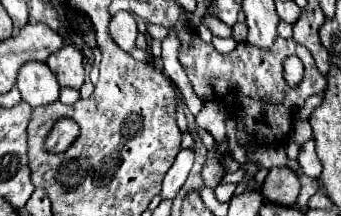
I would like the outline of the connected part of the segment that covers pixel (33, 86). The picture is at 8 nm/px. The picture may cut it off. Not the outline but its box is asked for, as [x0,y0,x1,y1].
[16,62,60,108]

